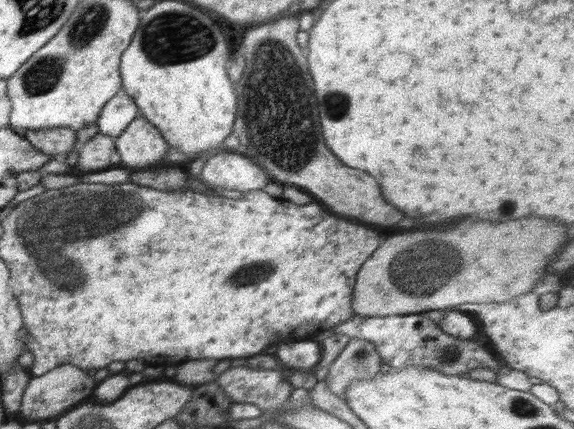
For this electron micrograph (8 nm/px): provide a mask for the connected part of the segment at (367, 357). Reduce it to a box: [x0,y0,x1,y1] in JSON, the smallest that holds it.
[325,339,380,400]

